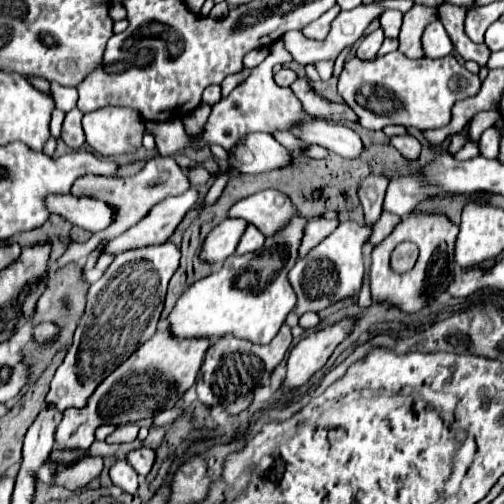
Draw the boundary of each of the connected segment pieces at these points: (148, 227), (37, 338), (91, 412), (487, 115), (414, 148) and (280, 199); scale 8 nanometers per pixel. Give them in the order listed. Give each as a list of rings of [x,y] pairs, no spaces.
[[[194,187],[188,189],[180,197],[168,197],[164,201],[160,201],[132,229],[128,229],[126,233],[118,235],[112,241],[108,241],[102,247],[100,255],[118,255],[118,253],[128,251],[128,249],[164,243],[172,235],[176,225],[182,221],[186,211],[194,205],[194,201],[196,201],[196,189]]]
[[[46,321],[46,323],[38,323],[38,325],[32,327],[30,335],[32,335],[32,341],[34,341],[36,345],[50,347],[50,345],[58,339],[60,327],[58,327],[56,323],[48,323],[48,321]]]
[[[156,331],[150,341],[140,345],[138,351],[134,351],[98,385],[86,403],[86,409],[66,409],[66,413],[62,413],[62,421],[56,429],[56,447],[88,449],[94,441],[94,429],[98,425],[136,423],[174,407],[182,393],[194,385],[208,347],[210,341],[204,337],[174,339],[168,331]]]
[[[489,110],[489,111],[482,111],[476,114],[472,118],[472,122],[470,124],[469,129],[469,138],[473,141],[478,141],[482,135],[482,133],[492,127],[495,122],[499,119],[500,114],[495,113],[498,112],[497,110]]]
[[[400,135],[400,137],[392,137],[390,143],[408,159],[416,159],[420,155],[422,143],[414,137],[414,135]]]
[[[268,189],[254,193],[236,205],[232,205],[228,217],[242,217],[248,223],[256,225],[266,237],[278,233],[278,229],[286,227],[298,215],[294,203],[280,191]]]

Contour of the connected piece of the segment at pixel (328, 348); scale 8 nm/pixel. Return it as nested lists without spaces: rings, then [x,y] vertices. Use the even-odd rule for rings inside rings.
[[[342,319],[332,327],[314,331],[306,335],[292,351],[288,357],[288,373],[282,383],[284,391],[290,393],[304,383],[310,381],[310,377],[322,369],[322,365],[328,361],[336,345],[346,337],[348,327],[352,325],[352,319]]]

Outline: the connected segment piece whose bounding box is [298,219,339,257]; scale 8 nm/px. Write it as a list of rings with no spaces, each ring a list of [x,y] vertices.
[[[310,219],[304,225],[304,237],[300,243],[300,257],[304,257],[310,249],[314,249],[326,235],[330,235],[339,225],[339,220]]]

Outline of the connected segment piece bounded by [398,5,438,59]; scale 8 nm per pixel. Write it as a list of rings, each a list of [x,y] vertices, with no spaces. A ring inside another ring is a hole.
[[[414,5],[406,15],[404,15],[404,23],[400,29],[400,51],[412,59],[422,57],[422,45],[420,45],[420,37],[422,31],[428,23],[438,19],[438,11],[434,7],[426,7],[426,5]]]

